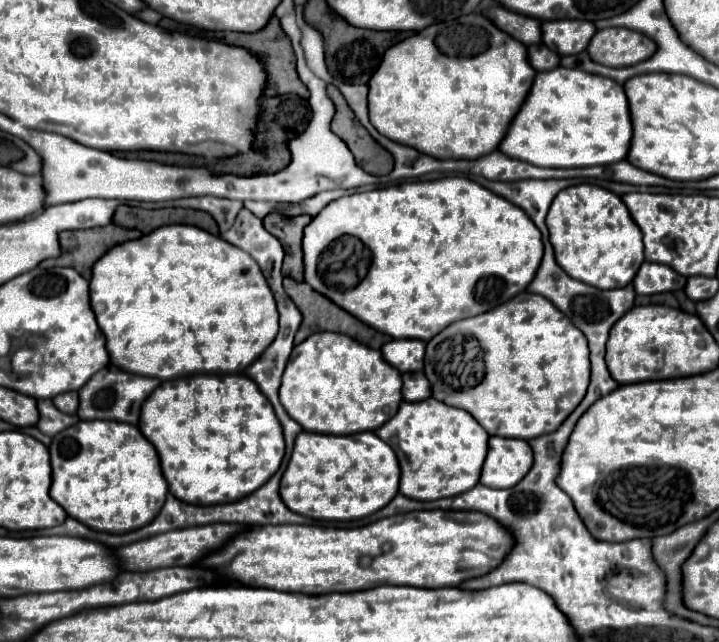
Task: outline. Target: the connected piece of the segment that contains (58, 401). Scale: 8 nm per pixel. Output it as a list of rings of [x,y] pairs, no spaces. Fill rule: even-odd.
[[[65,392],[61,396],[55,396],[53,404],[65,414],[75,414],[77,406],[79,406],[79,396],[77,396],[77,392]]]

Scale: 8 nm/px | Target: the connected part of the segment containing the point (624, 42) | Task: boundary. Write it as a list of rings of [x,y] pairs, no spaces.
[[[605,28],[591,38],[587,52],[597,64],[625,68],[647,60],[647,56],[653,56],[655,44],[645,34],[629,28]]]

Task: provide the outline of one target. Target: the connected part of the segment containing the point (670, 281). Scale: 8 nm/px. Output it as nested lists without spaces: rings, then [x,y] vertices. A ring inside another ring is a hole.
[[[643,262],[637,276],[633,278],[633,286],[637,294],[661,294],[675,292],[687,284],[687,278],[673,272],[673,268],[655,262]]]

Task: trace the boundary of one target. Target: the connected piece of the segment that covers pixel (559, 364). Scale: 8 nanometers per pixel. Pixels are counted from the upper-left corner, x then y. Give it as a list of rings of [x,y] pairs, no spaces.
[[[521,292],[515,298],[507,300],[505,304],[499,304],[499,306],[491,308],[489,312],[483,312],[479,316],[453,322],[445,330],[441,330],[437,336],[433,336],[427,342],[427,350],[425,350],[425,376],[431,382],[433,398],[437,398],[439,402],[445,402],[449,406],[467,410],[487,430],[489,436],[505,436],[505,438],[531,440],[531,438],[537,438],[537,436],[543,436],[543,434],[549,434],[549,432],[557,430],[563,424],[563,420],[583,400],[583,396],[587,392],[587,386],[589,386],[589,348],[587,348],[587,340],[585,340],[583,332],[579,328],[575,328],[573,322],[567,320],[567,316],[563,316],[563,312],[559,312],[549,300],[545,300],[543,296],[531,294],[531,292]]]

